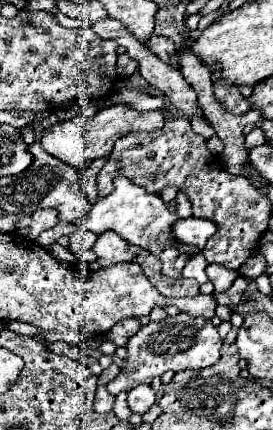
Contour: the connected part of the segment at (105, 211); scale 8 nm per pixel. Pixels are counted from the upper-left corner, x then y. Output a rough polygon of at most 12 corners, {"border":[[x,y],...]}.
{"border":[[126,176],[100,198],[82,226],[116,232],[180,278],[190,258],[172,250],[174,204]]}

